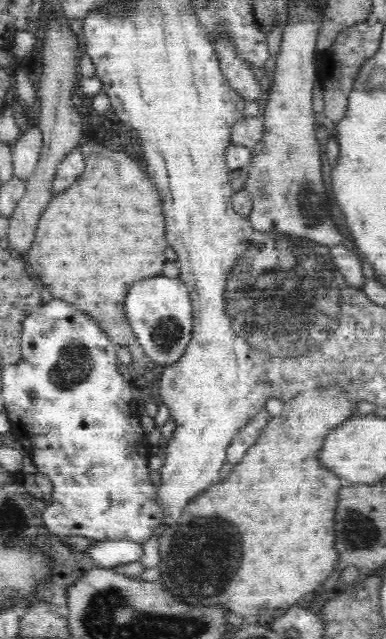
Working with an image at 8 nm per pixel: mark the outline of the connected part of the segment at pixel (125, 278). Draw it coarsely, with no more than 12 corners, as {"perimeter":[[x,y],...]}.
{"perimeter":[[94,142],[25,255],[54,299],[149,357],[124,310],[166,264],[162,200]]}

